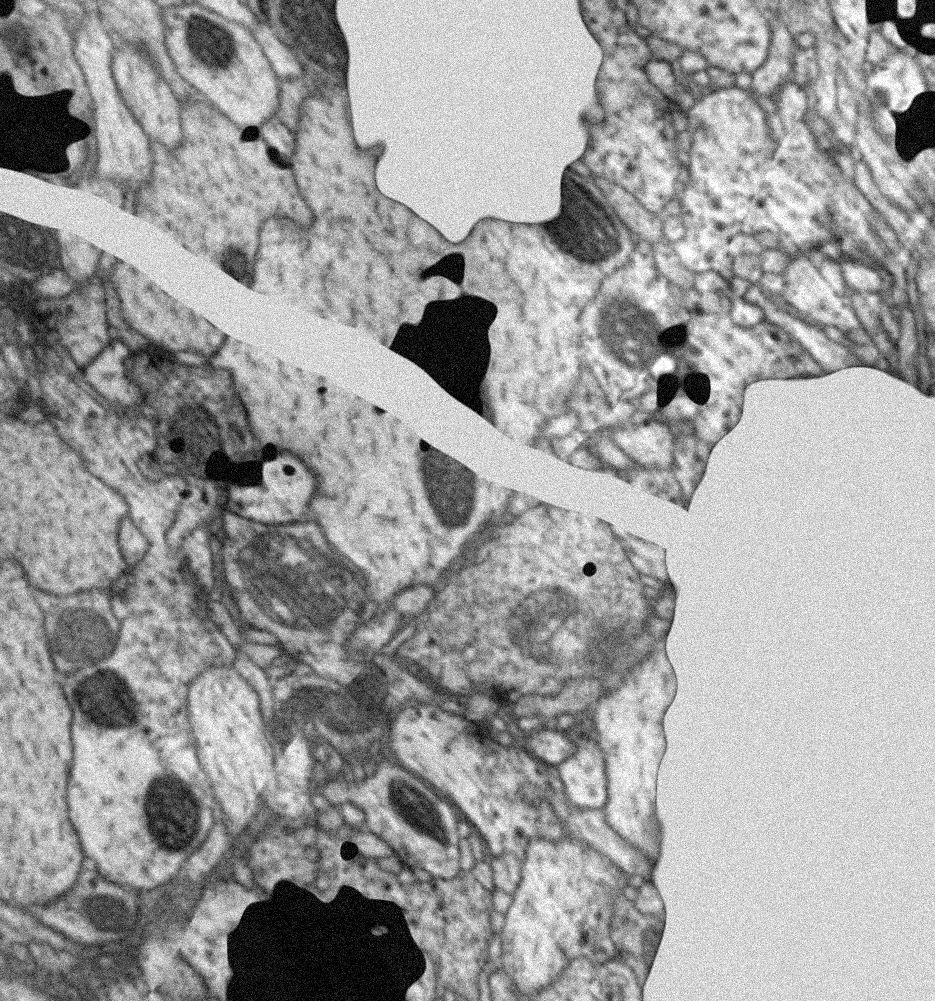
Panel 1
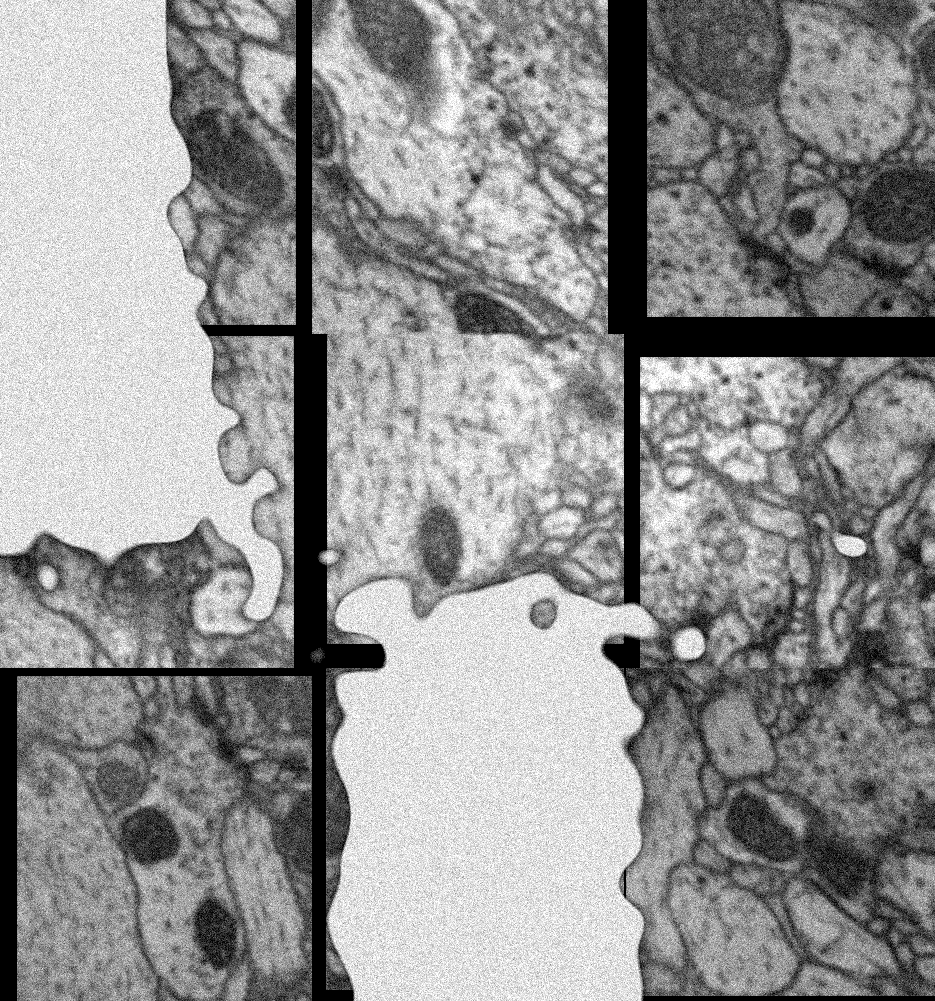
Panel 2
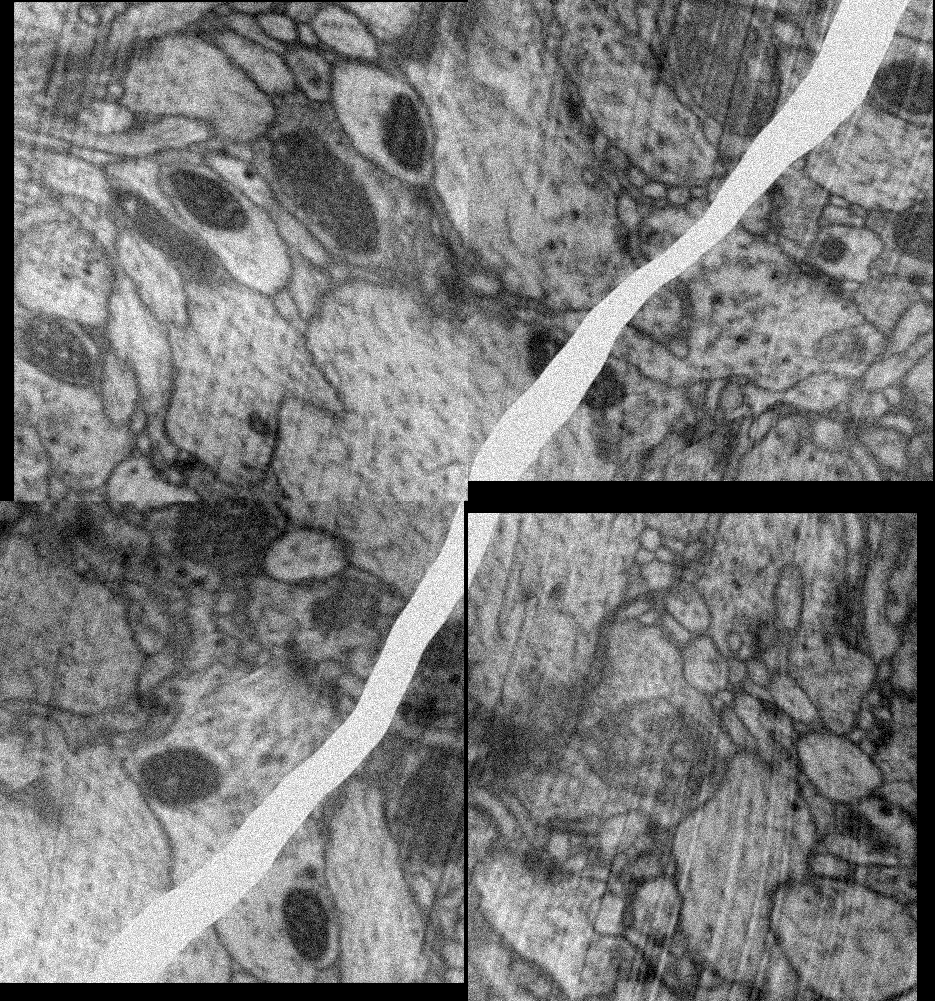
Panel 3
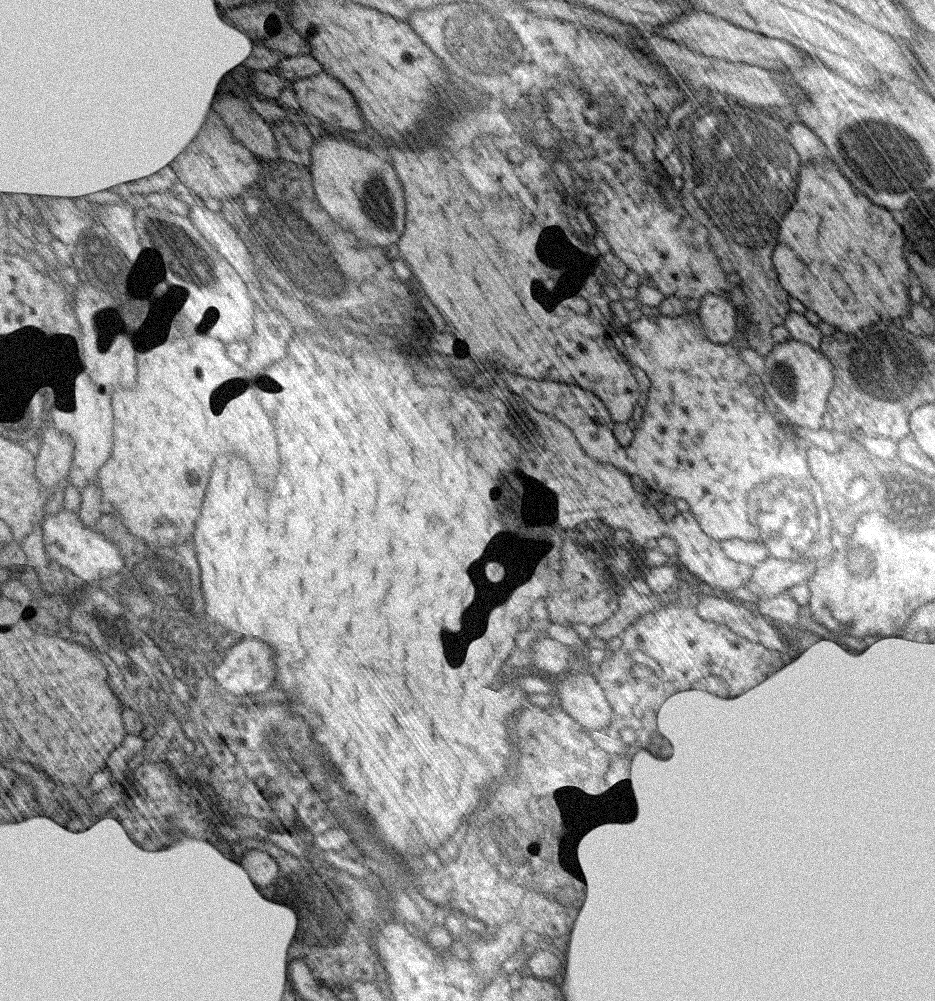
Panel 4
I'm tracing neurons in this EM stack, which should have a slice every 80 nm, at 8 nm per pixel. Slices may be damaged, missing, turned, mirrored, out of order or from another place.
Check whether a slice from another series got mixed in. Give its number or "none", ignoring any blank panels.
none

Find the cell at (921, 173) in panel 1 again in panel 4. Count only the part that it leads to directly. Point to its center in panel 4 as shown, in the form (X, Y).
(900, 492)

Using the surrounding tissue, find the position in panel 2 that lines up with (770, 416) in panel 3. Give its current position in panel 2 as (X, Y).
(687, 472)

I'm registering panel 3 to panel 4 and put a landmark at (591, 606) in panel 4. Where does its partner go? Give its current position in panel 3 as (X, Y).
(689, 522)

